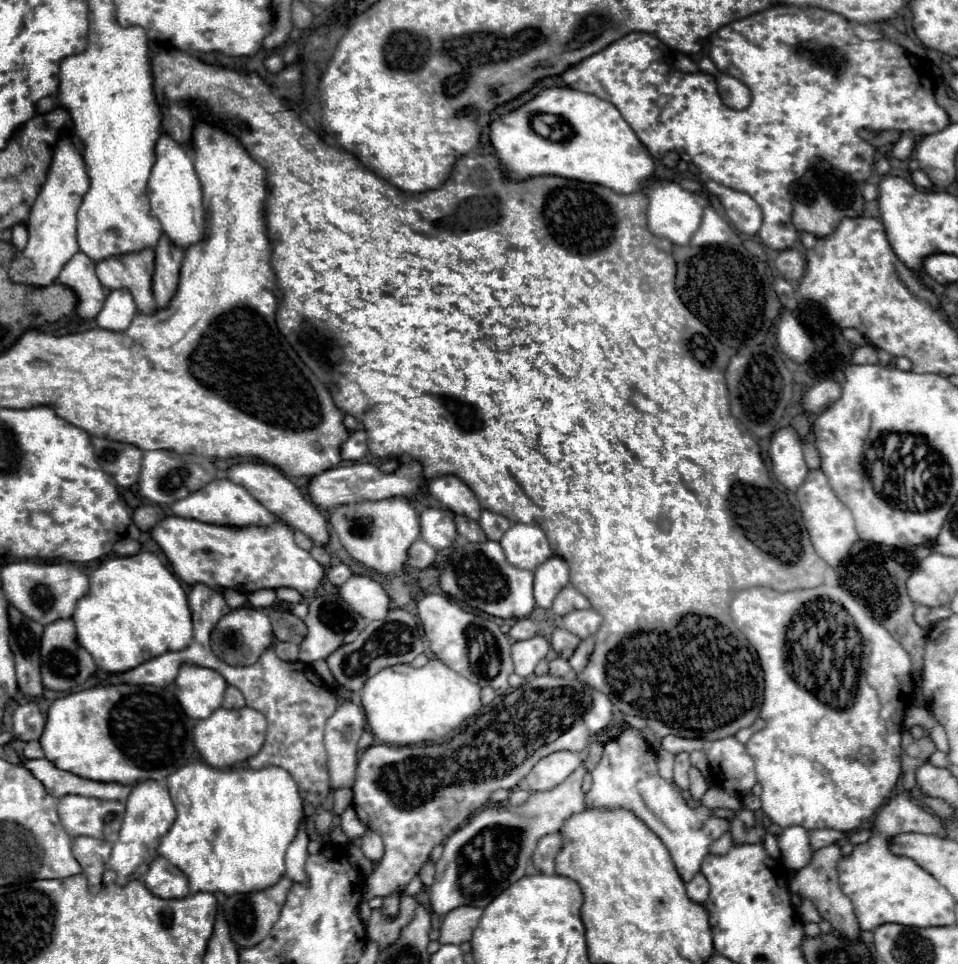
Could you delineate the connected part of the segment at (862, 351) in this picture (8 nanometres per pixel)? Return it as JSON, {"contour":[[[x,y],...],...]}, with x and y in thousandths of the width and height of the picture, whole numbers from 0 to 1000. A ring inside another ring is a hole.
{"contour":[[[898,359],[898,361],[894,361],[891,376],[894,378],[914,378],[916,376],[916,367],[914,367],[912,359]]]}

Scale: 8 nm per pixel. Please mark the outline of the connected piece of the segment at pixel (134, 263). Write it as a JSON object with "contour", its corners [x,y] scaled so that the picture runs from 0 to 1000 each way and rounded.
{"contour":[[[150,257],[146,261],[129,263],[129,266],[115,266],[111,270],[100,272],[100,286],[106,297],[121,301],[134,299],[140,307],[144,322],[159,324],[161,309],[159,309],[159,257]]]}

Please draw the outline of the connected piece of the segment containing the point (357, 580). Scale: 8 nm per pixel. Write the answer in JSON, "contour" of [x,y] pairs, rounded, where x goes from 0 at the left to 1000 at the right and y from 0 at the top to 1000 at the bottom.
{"contour":[[[365,598],[355,608],[355,620],[367,631],[372,631],[372,635],[376,635],[376,639],[380,639],[384,645],[403,641],[407,633],[405,616],[392,602],[384,598]]]}

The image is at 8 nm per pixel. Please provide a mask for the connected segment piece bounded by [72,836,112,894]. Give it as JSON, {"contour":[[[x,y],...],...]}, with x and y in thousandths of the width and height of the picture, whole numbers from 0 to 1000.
{"contour":[[[81,867],[75,871],[75,884],[88,905],[92,907],[92,921],[96,927],[102,927],[106,923],[106,905],[111,902],[113,888],[117,884],[117,878],[109,871],[100,871],[94,867]]]}

